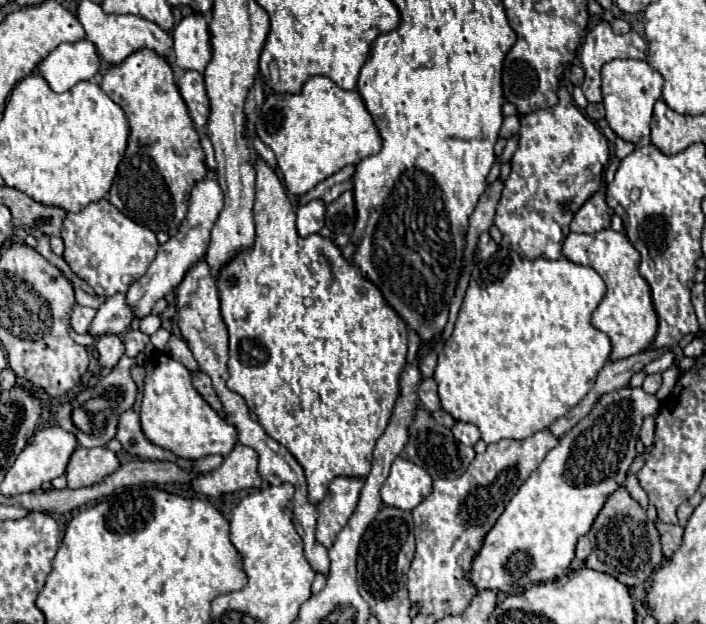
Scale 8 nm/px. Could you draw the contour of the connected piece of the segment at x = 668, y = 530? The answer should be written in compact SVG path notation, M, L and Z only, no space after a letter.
M660 519L656 521L656 529L660 531L660 541L662 541L662 553L664 557L670 557L682 543L682 533L684 529L680 525L668 525L662 523Z

